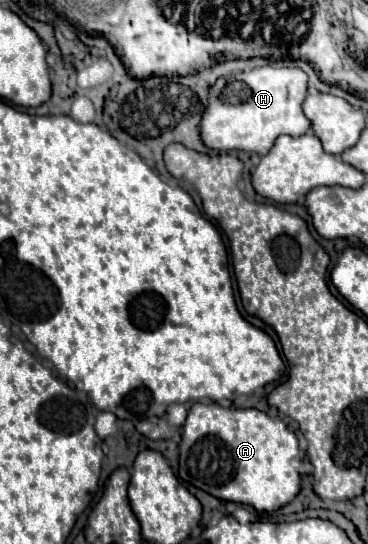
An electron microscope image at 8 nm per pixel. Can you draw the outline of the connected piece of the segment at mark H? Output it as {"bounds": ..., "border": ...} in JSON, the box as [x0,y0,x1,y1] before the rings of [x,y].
{"bounds":[201,66,311,154],"border":[[[263,66],[223,78],[209,96],[201,116],[201,142],[217,152],[243,150],[267,154],[277,136],[301,136],[311,128],[311,122],[301,110],[305,92],[307,74],[301,68]]]}

